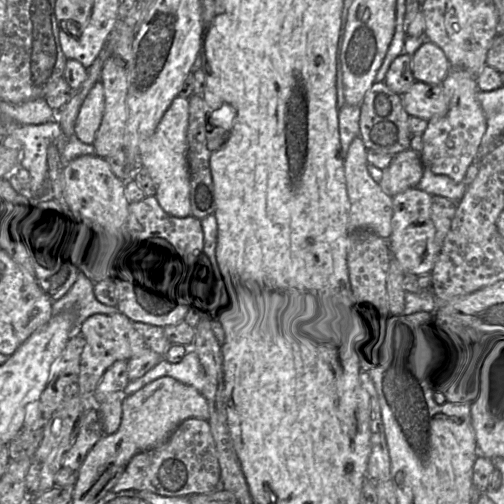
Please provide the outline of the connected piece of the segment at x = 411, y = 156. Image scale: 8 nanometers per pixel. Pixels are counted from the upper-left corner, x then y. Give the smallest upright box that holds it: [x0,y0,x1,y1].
[380,148,424,196]

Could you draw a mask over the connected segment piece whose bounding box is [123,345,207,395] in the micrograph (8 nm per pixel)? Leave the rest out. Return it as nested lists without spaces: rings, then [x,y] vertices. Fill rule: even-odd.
[[[185,345],[185,354],[178,362],[170,362],[161,356],[160,360],[141,377],[129,381],[123,390],[125,395],[133,394],[147,383],[161,376],[171,376],[196,387],[201,393],[207,378],[198,354],[192,345]]]

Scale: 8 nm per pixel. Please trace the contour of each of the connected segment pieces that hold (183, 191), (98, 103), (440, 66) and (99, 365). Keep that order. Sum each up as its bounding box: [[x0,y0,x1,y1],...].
[[139,97,191,218],[74,81,104,144],[411,40,451,84],[78,304,146,393]]

